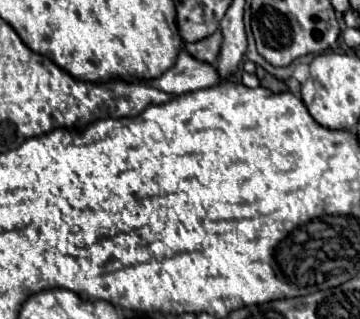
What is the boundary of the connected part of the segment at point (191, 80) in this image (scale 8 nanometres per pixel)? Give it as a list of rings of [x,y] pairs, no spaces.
[[[183,50],[173,68],[169,68],[161,78],[149,82],[153,88],[159,88],[167,94],[185,94],[201,88],[209,88],[219,84],[219,74],[213,64],[201,62],[193,58],[187,50]]]

